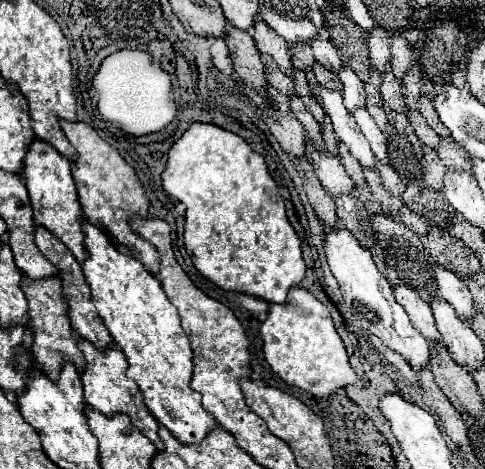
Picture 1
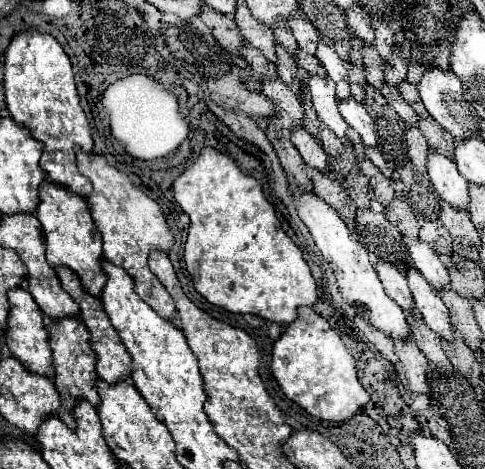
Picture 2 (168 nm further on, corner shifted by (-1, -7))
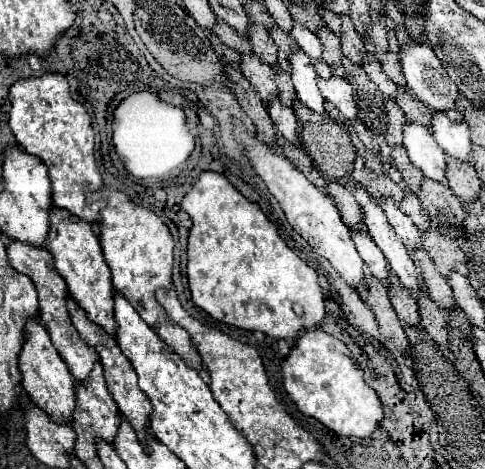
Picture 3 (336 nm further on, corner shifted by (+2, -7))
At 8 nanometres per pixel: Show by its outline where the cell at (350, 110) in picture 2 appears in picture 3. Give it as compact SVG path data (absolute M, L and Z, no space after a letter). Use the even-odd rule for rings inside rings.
M329 77L329 79L317 79L317 85L319 85L319 91L321 95L331 101L343 117L347 117L349 121L357 119L357 105L355 105L355 99L353 99L353 85L343 79L343 77Z

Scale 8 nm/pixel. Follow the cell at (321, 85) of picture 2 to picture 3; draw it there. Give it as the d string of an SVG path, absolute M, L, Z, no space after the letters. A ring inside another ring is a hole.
M301 49L289 55L289 75L291 75L291 81L295 85L299 99L309 109L323 115L325 113L325 109L323 109L325 99L323 99L323 95L319 93L319 87L317 87L317 73L315 73L313 65L309 63L307 55Z

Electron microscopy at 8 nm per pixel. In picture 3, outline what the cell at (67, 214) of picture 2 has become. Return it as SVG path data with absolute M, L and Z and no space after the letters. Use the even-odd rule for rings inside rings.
M53 207L51 209L51 229L47 237L49 237L47 251L53 255L55 269L59 271L59 275L67 281L69 295L85 311L87 319L103 327L109 335L115 335L117 331L117 323L113 319L115 289L111 283L111 271L105 263L105 257L103 257L99 239L93 233L93 227L89 223L83 223L81 219L75 219L73 215L69 215L69 211Z

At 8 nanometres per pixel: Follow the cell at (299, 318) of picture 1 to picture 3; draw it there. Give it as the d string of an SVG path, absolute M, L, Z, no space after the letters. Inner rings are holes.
M321 329L303 331L289 357L281 363L283 385L301 413L315 417L325 427L343 437L369 437L383 421L383 405L377 393L365 383L363 371L351 359L349 349Z

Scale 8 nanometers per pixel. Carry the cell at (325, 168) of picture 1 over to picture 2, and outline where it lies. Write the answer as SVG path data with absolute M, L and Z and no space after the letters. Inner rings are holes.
M294 129L292 131L292 143L294 147L300 151L302 159L306 161L308 167L330 173L330 163L328 163L328 155L324 153L324 149L318 145L318 141L304 129Z

